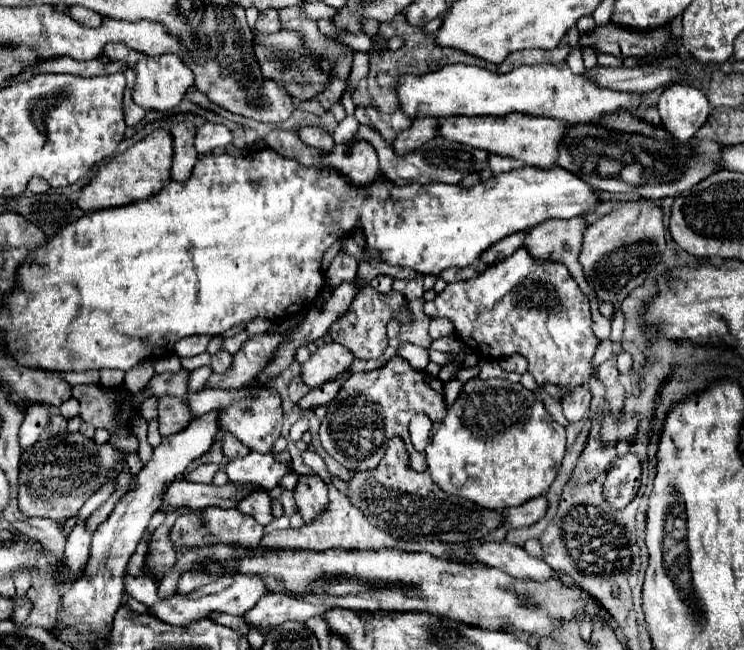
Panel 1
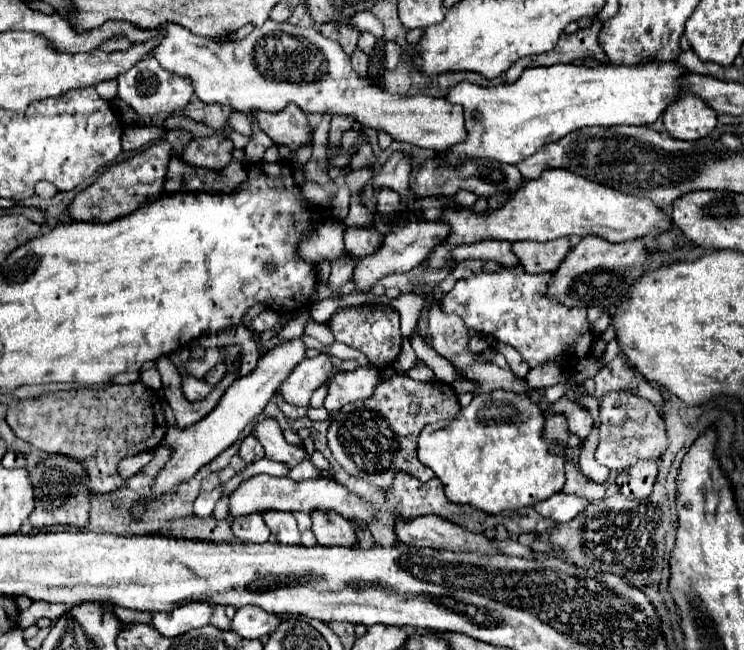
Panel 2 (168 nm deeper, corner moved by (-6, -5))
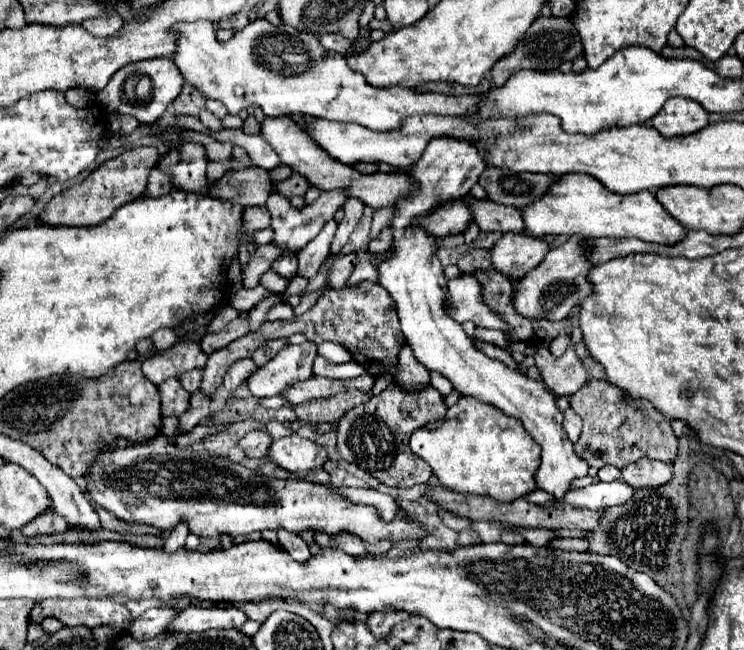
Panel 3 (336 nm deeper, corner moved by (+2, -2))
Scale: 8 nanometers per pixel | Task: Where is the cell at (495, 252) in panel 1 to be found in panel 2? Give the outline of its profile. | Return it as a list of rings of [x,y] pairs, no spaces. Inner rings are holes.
[[[480,242],[476,246],[462,245],[462,248],[455,248],[452,252],[452,259],[456,262],[464,258],[474,258],[474,260],[494,260],[500,262],[502,266],[518,266],[518,258],[512,254],[512,244],[510,242]]]

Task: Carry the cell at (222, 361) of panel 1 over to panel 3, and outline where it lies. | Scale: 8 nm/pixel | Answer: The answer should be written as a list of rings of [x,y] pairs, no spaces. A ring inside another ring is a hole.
[[[194,369],[194,371],[188,371],[184,375],[178,377],[180,385],[188,391],[188,393],[196,393],[200,389],[200,381],[202,381],[202,369]]]

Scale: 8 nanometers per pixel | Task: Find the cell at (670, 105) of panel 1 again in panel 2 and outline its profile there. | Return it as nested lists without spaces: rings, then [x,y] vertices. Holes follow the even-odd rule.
[[[686,94],[682,98],[676,98],[676,102],[664,110],[662,120],[672,138],[700,140],[714,130],[716,112],[694,94]]]

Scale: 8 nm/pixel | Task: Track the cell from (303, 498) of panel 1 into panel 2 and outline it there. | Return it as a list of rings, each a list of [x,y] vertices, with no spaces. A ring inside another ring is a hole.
[[[320,510],[312,512],[312,532],[322,546],[354,546],[356,532],[346,518],[340,514],[320,514]]]

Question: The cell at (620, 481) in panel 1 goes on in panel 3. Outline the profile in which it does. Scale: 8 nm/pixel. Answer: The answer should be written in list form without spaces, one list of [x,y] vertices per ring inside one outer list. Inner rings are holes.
[[[640,459],[622,469],[622,481],[640,489],[640,487],[660,487],[670,483],[674,477],[672,463],[656,459]]]

